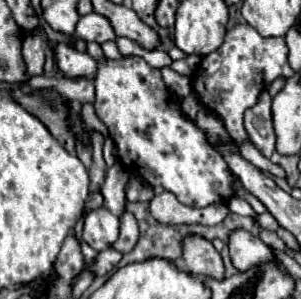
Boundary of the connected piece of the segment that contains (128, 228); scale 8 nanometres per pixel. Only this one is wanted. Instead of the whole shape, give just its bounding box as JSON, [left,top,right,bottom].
[113,212,139,254]

